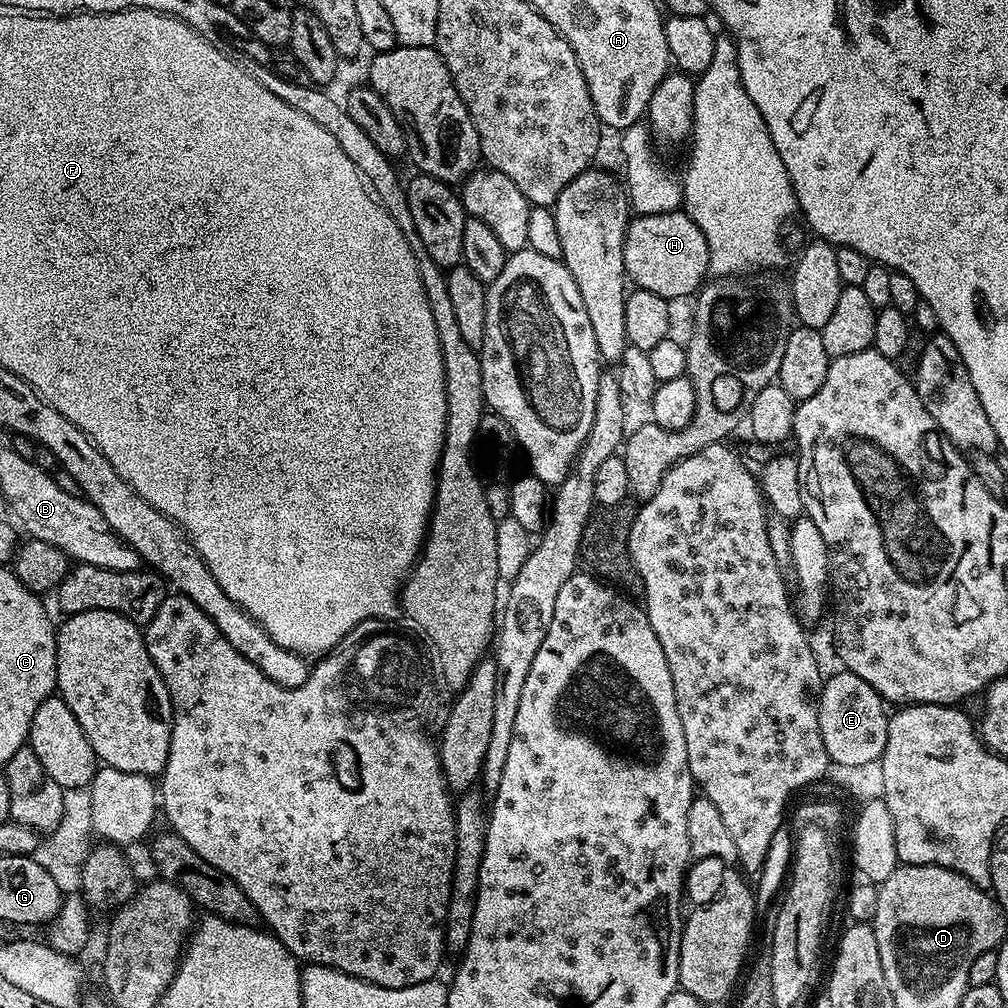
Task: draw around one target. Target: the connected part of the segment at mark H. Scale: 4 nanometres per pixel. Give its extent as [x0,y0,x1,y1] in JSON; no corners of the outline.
[624,210,709,302]

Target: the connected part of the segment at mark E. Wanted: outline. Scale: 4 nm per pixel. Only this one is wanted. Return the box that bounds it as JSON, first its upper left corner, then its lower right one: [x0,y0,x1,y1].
[816,671,890,766]

